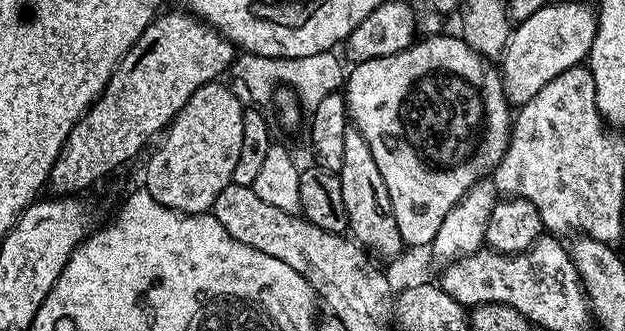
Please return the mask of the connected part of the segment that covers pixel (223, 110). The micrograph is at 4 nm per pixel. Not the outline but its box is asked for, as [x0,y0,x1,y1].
[143,82,246,218]

